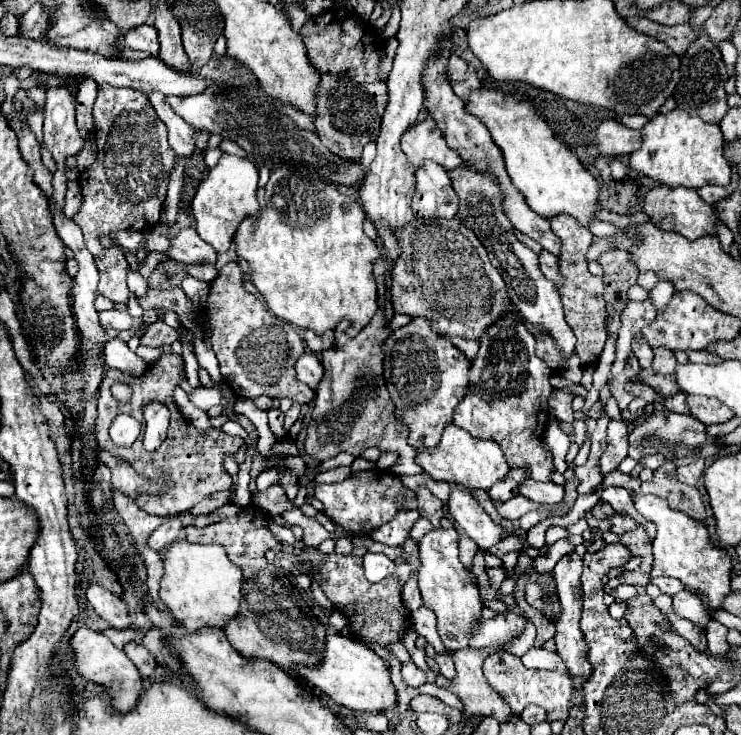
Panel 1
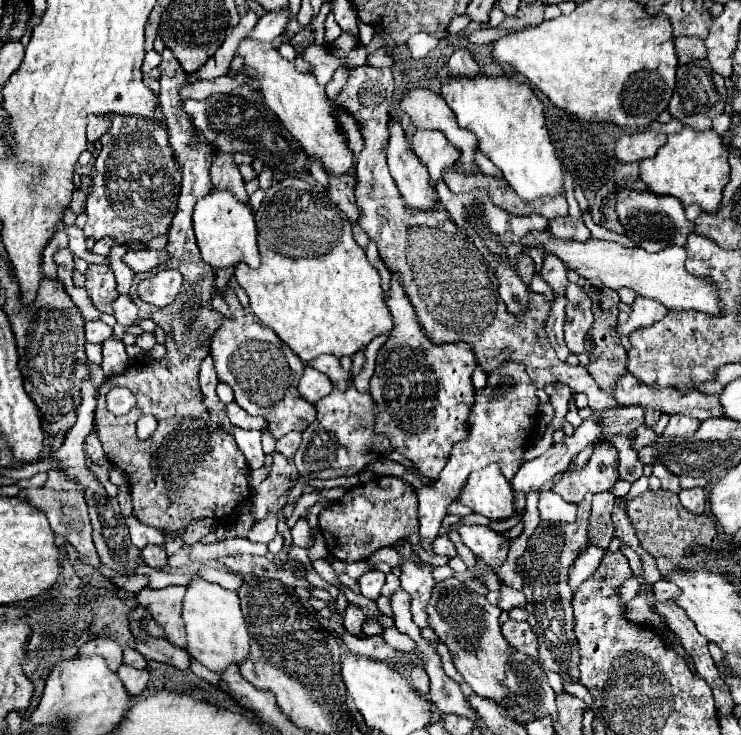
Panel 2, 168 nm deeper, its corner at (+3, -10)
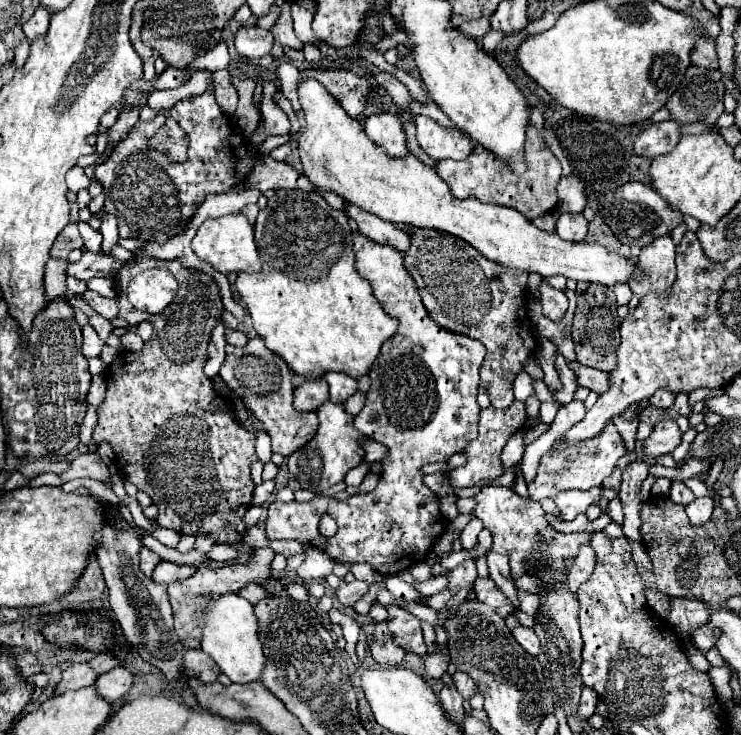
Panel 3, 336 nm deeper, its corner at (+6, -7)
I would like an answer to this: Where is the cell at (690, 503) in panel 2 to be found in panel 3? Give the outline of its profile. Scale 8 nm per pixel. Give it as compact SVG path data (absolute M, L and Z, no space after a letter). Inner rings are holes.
M696 497L692 503L686 505L686 515L694 525L702 525L710 519L714 511L714 499L712 497Z

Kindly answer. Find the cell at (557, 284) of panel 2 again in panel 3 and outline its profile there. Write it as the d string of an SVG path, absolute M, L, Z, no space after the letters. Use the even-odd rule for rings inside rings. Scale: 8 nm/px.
M542 281L540 283L540 299L542 299L544 315L550 317L552 321L560 321L562 315L566 313L566 309L568 309L568 297L564 295L564 291Z

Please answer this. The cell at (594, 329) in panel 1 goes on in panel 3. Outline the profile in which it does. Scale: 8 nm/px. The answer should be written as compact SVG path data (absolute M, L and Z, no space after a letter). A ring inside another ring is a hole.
M564 213L556 221L556 233L562 239L584 239L588 233L588 221L582 213Z

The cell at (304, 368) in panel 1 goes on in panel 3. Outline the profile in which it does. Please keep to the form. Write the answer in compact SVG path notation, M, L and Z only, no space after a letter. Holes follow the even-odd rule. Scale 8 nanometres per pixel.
M326 379L306 381L294 391L294 407L298 411L316 411L324 401L328 401Z

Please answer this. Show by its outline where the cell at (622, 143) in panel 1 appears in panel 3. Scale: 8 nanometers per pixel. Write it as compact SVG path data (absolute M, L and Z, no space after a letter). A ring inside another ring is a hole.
M664 121L648 125L634 141L634 153L640 157L658 157L676 147L680 139L680 125L678 121Z

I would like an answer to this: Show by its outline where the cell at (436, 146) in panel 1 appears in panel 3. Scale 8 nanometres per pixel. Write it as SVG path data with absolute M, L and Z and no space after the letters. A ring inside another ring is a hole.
M416 115L416 141L420 149L432 159L466 159L472 151L472 143L466 133L458 133L438 125L434 119Z

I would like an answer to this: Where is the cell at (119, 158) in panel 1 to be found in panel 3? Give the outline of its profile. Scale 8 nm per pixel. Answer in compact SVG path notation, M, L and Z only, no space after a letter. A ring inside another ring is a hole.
M212 91L178 101L172 107L172 117L176 117L190 139L188 159L184 163L172 163L166 153L148 147L148 141L156 135L156 119L152 119L138 121L126 139L114 147L112 155L94 167L96 179L102 183L106 195L102 211L118 219L120 237L166 243L184 231L194 205L200 205L208 193L224 193L244 181L256 163L256 159L250 159L242 137L234 135Z

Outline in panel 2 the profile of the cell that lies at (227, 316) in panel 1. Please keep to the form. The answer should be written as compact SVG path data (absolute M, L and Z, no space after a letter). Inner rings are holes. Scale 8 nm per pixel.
M225 290L223 298L233 312L233 320L225 318L219 332L211 338L211 356L215 360L217 378L229 384L235 392L235 402L251 416L263 416L269 420L269 430L275 440L287 432L303 432L315 420L315 406L307 404L297 392L297 384L303 376L305 364L271 332L271 328L259 324L237 300L235 292Z

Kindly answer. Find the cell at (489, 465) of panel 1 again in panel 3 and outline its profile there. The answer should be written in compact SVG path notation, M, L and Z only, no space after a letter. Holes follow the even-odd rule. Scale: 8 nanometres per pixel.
M482 485L480 491L474 495L474 499L476 499L474 511L470 514L459 514L452 523L461 532L471 519L478 517L484 523L484 527L492 531L494 549L498 553L504 553L504 555L510 557L510 571L512 571L514 583L520 589L526 589L530 593L536 593L536 589L538 591L542 589L540 581L536 579L538 565L546 567L546 573L542 575L542 585L544 587L556 585L556 579L562 577L562 573L558 573L558 571L564 569L562 557L576 557L578 547L582 543L590 541L588 533L568 533L568 535L556 533L556 529L552 529L548 525L548 521L544 519L544 511L542 511L540 503L532 501L532 499L522 499L512 489L496 487L496 485ZM540 539L546 539L548 545L550 545L550 549L544 555L540 555L540 551L532 549L534 545L538 545Z

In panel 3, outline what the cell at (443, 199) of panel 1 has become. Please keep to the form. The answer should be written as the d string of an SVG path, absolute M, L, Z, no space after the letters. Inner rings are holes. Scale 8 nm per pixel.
M372 113L364 119L366 135L386 151L388 157L406 157L406 135L402 129L402 119L394 113Z

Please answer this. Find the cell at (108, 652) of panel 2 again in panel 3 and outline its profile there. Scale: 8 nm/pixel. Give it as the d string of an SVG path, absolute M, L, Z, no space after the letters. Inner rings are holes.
M74 663L62 673L62 681L58 683L56 691L80 689L80 687L96 683L96 679L98 679L98 673L90 667L90 663Z

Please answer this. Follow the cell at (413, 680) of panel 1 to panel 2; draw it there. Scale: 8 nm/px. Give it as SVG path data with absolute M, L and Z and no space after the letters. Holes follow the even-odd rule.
M413 668L411 676L409 676L411 686L419 692L419 694L427 694L429 692L429 676L423 668Z

